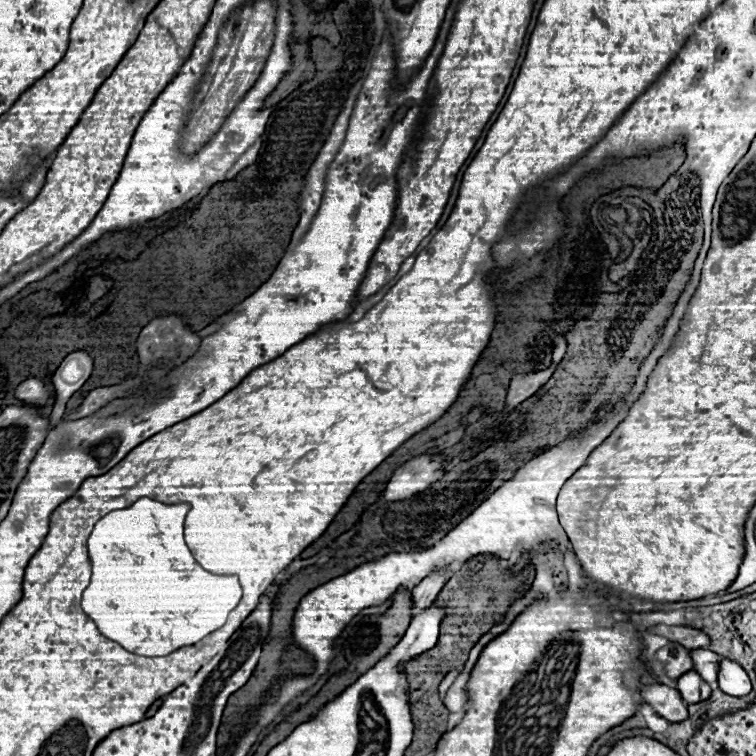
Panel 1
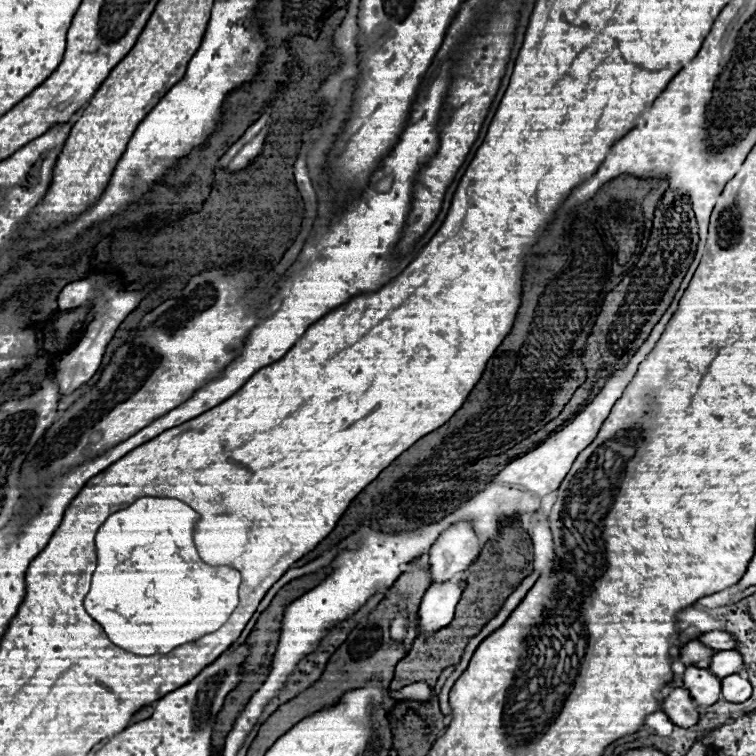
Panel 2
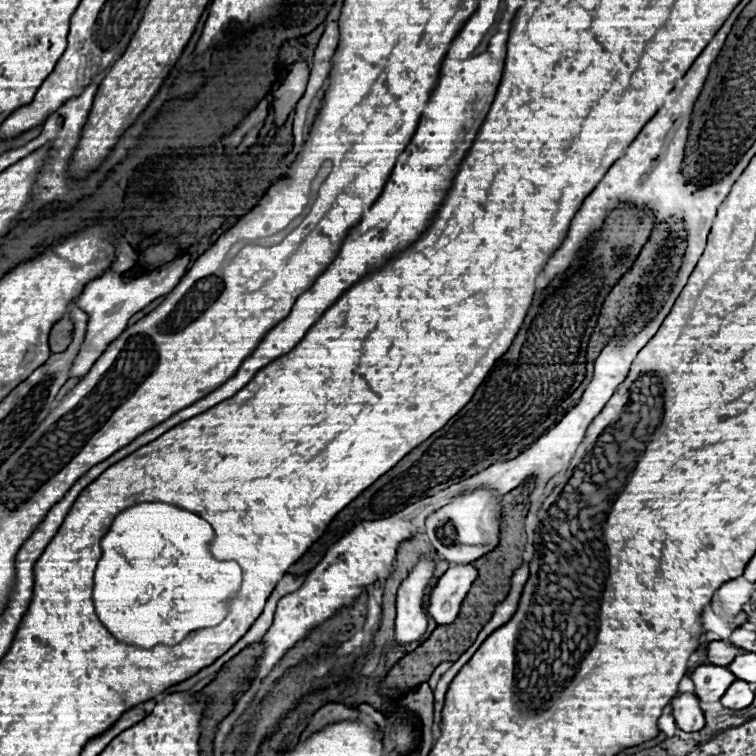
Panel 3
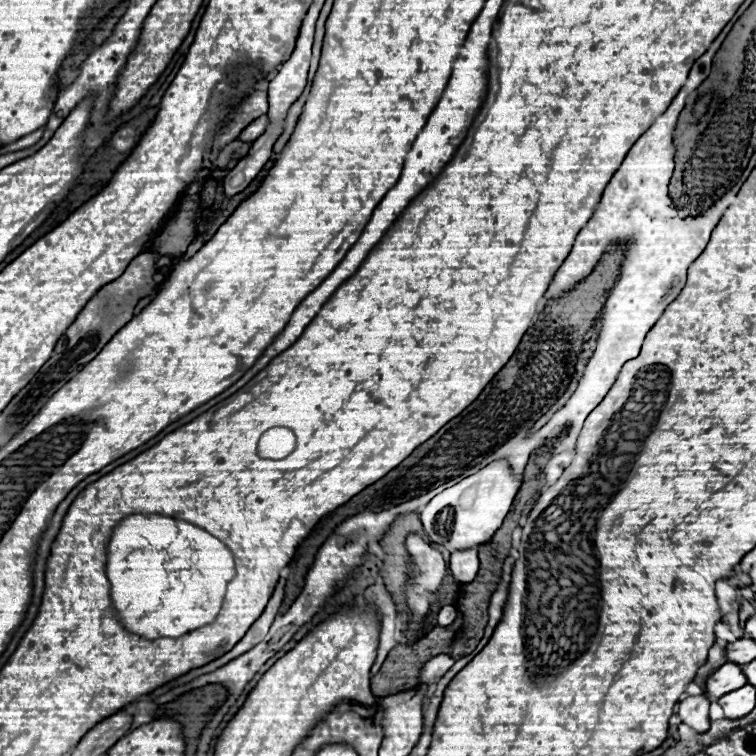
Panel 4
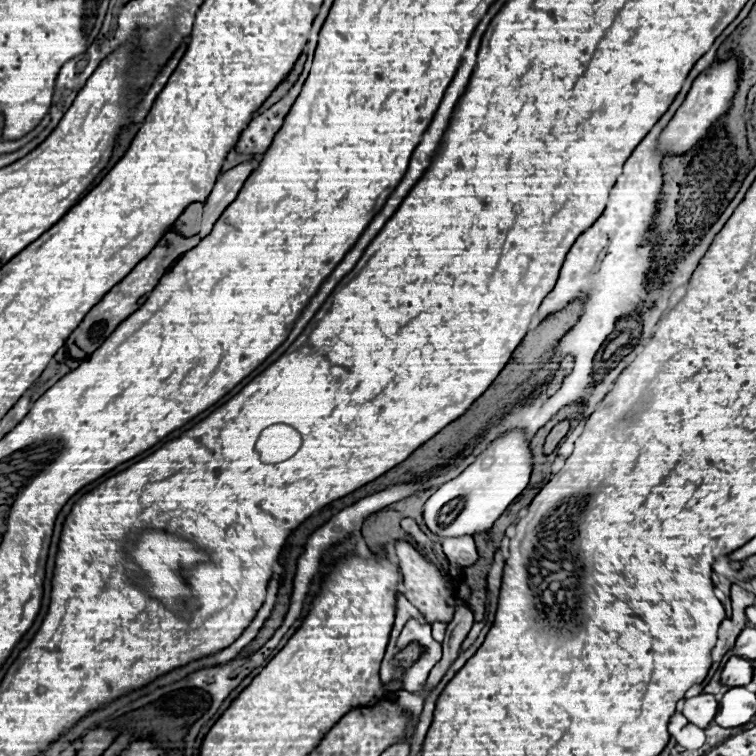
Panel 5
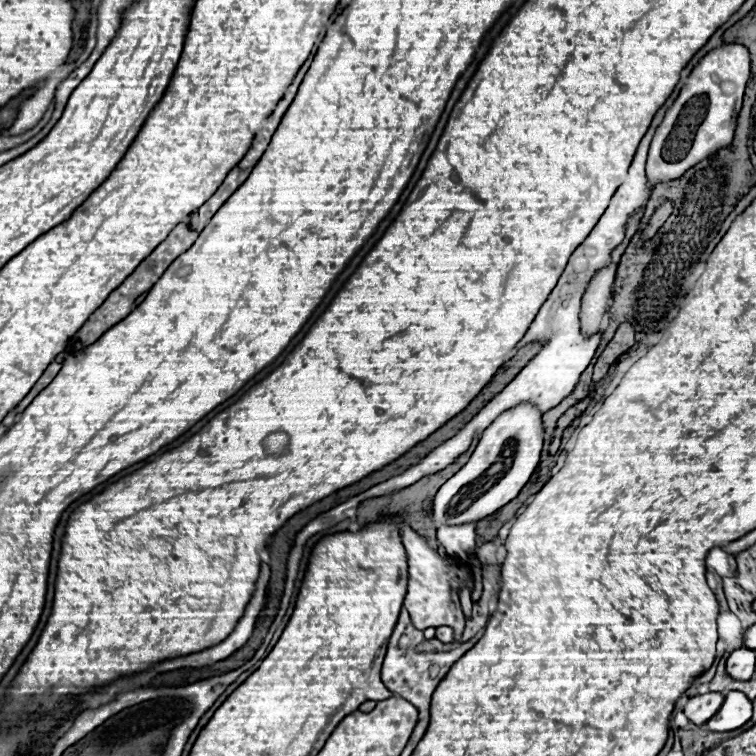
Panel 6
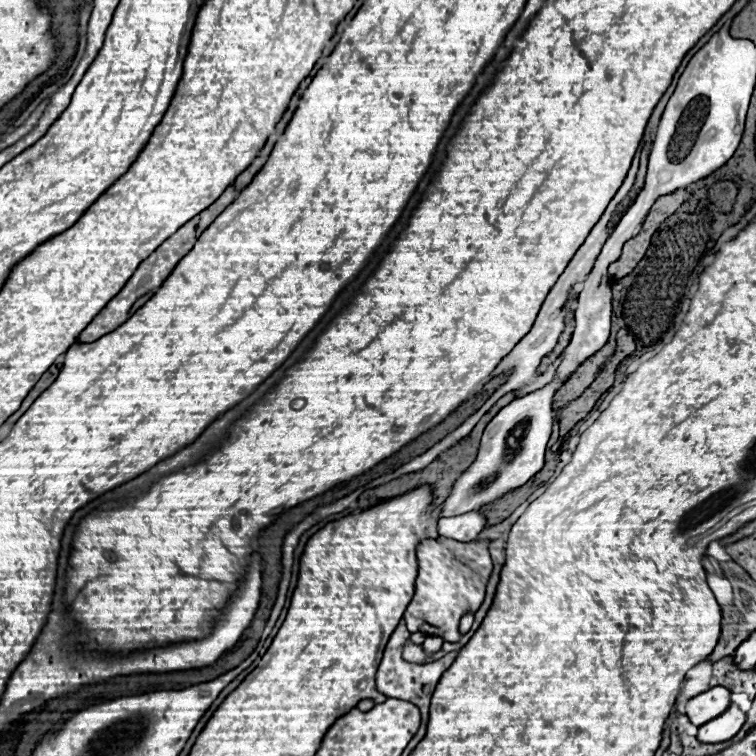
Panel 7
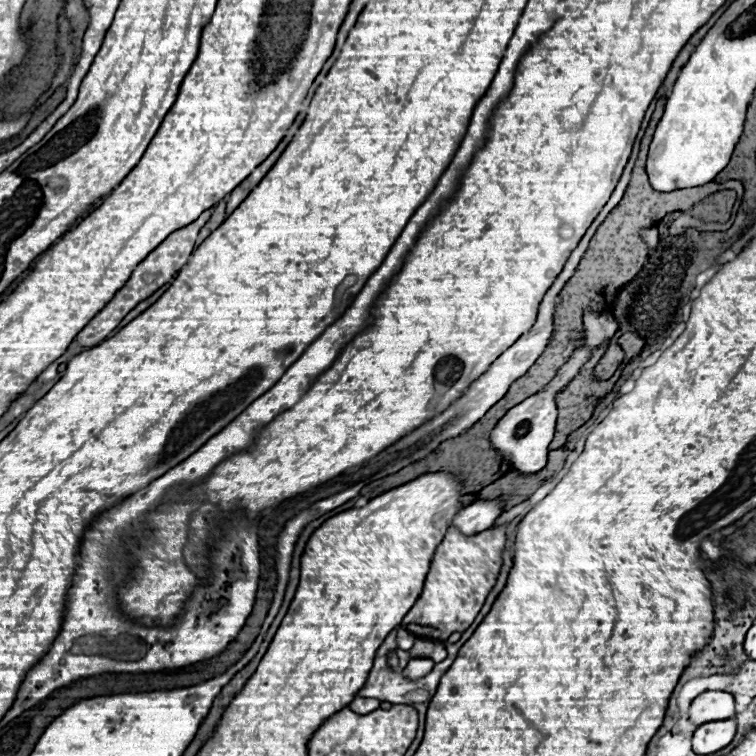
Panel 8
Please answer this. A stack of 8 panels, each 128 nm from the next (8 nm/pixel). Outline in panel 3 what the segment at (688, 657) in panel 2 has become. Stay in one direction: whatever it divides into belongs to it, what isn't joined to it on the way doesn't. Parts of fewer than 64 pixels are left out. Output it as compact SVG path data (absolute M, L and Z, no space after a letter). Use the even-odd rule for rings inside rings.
M710 642L708 644L708 662L710 664L718 664L718 666L728 666L738 654L744 654L746 650L734 646L734 644L728 644L728 642Z

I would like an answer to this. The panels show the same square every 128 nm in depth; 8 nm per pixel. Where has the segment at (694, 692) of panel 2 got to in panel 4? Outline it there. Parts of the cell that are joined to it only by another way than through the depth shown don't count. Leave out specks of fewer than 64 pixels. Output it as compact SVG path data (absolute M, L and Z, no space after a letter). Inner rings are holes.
M726 662L724 666L720 666L706 682L706 694L712 698L720 698L732 690L738 690L740 686L746 686L748 680L746 680L746 674L742 670L740 664L734 664L734 662Z

